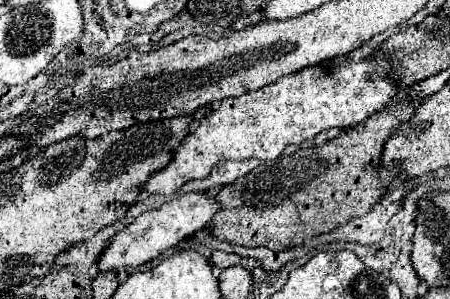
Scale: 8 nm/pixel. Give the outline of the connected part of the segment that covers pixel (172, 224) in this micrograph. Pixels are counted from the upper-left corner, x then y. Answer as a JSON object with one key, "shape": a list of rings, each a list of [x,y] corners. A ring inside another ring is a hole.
{"shape":[[[185,193],[185,195],[165,203],[161,209],[141,213],[131,225],[127,225],[117,235],[113,235],[113,239],[109,241],[109,245],[105,247],[105,251],[101,253],[101,257],[97,261],[99,273],[119,271],[119,269],[127,269],[127,267],[141,267],[141,265],[149,263],[151,259],[159,257],[169,247],[175,247],[179,241],[183,241],[183,239],[191,237],[193,233],[197,233],[199,229],[203,229],[205,223],[209,223],[211,217],[215,215],[215,209],[219,211],[219,205],[215,203],[213,195],[209,197],[203,193]]]}

